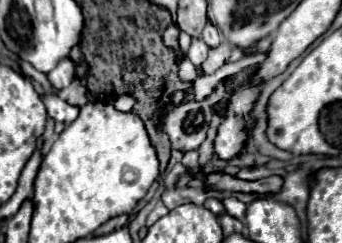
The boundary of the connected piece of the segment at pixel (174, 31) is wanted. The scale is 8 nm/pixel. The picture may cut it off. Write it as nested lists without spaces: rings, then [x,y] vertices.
[[[169,25],[163,33],[163,43],[171,49],[179,49],[179,43],[177,43],[177,37],[179,37],[179,29],[175,25]]]

